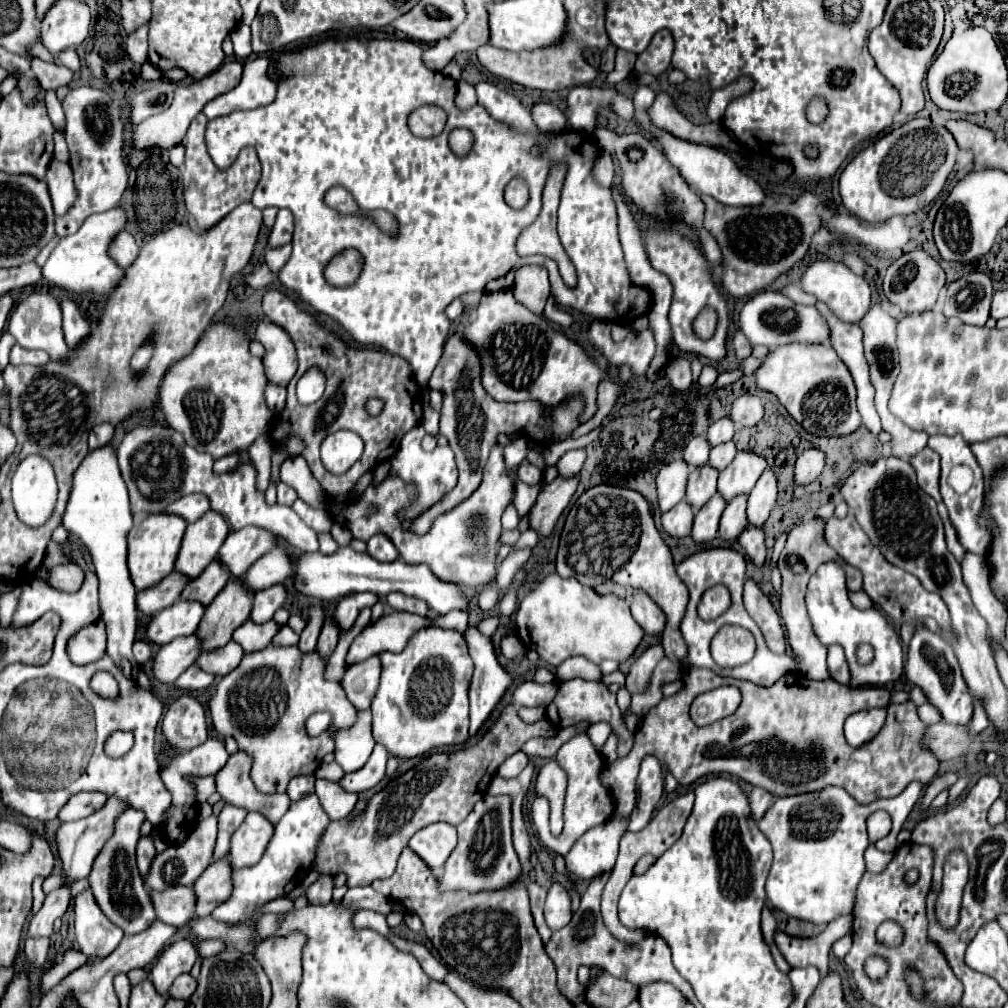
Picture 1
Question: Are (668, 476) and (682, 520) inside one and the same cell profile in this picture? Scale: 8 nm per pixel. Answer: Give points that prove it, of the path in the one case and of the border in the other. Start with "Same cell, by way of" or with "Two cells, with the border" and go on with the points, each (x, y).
Two cells, with the border (662, 513), (667, 513), (669, 510), (672, 510), (673, 506), (676, 506), (679, 502), (681, 502), (681, 500), (685, 499)

